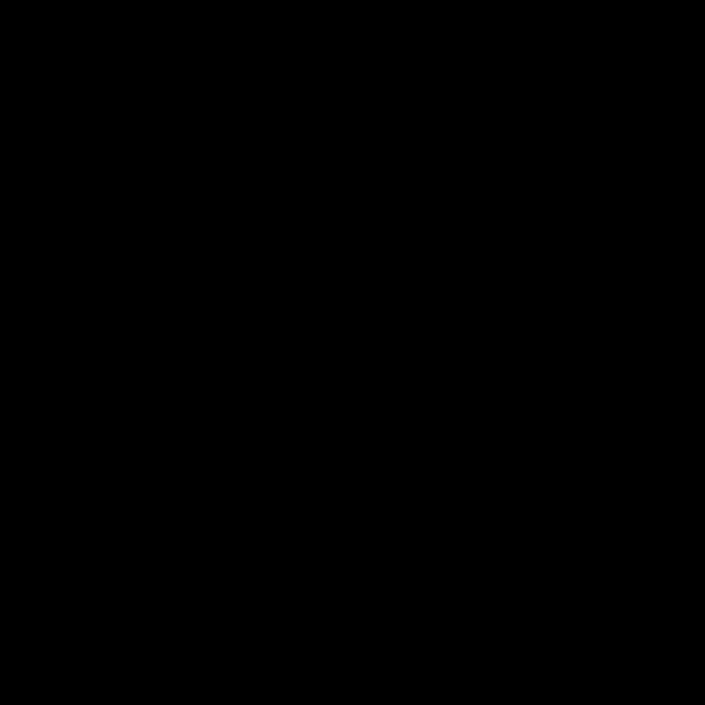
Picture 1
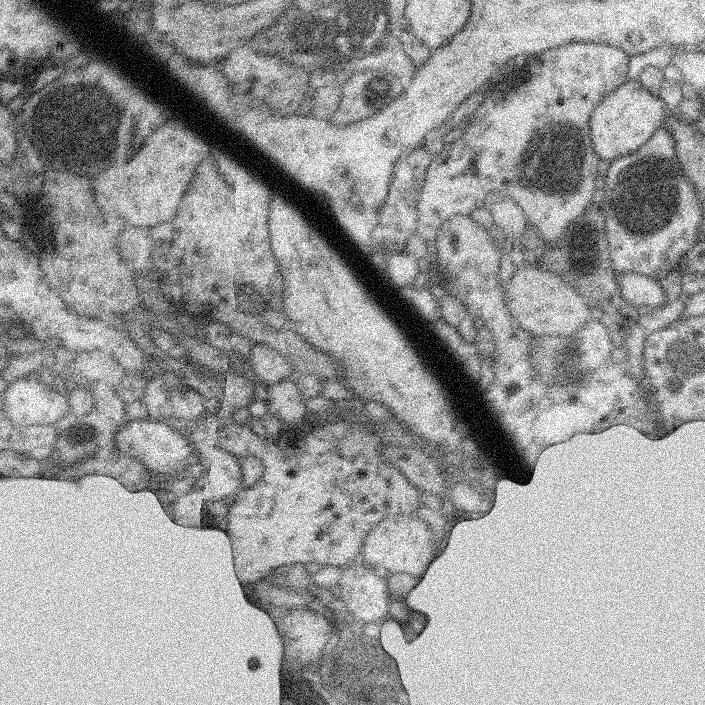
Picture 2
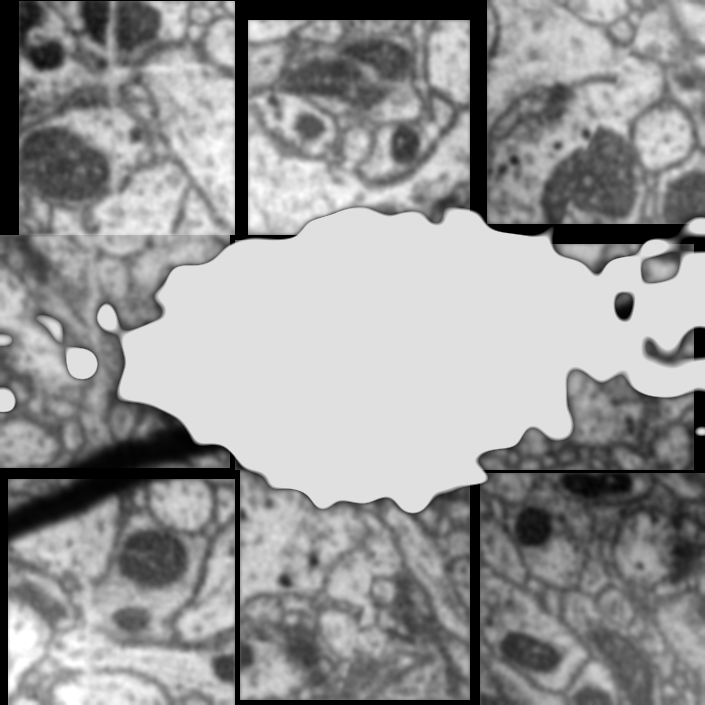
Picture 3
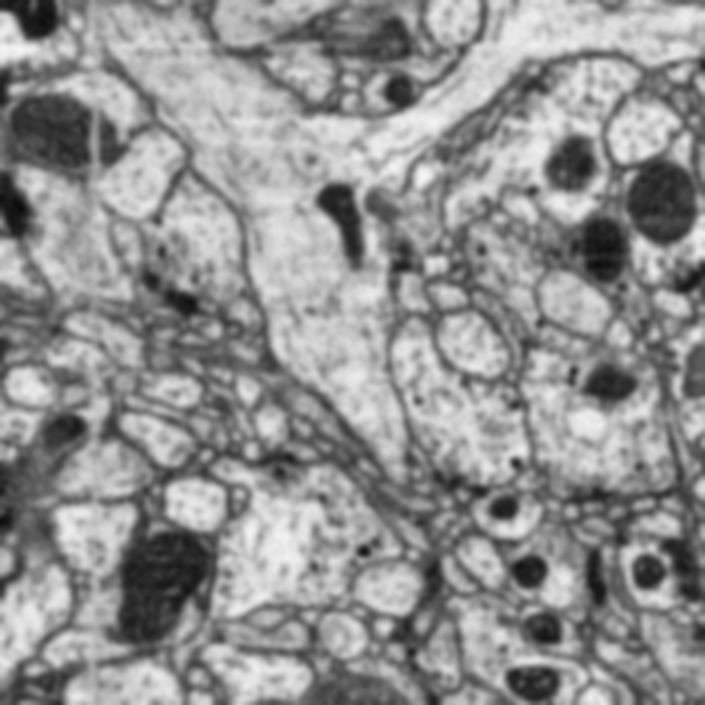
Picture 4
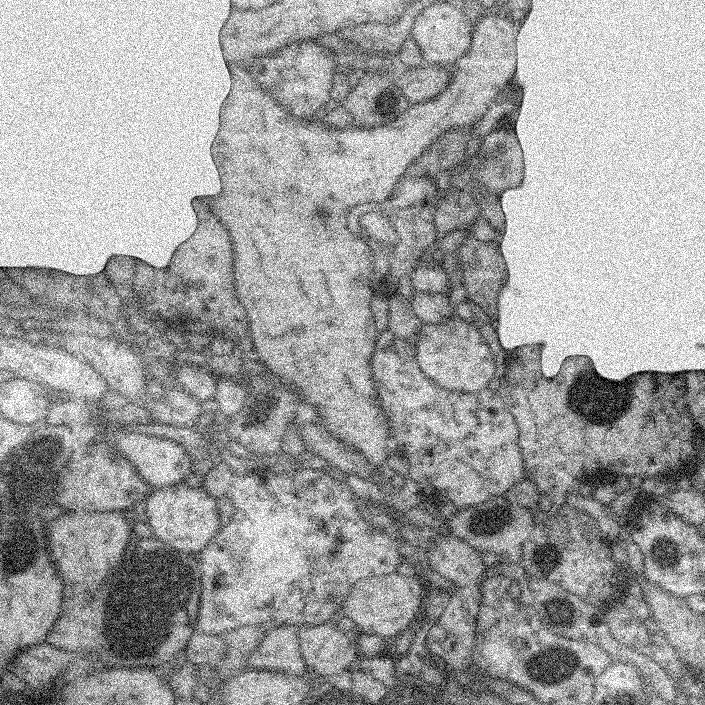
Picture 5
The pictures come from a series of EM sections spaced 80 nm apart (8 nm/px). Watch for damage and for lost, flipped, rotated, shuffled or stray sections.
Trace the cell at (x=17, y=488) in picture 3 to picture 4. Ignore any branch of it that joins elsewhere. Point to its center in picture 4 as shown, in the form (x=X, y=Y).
(x=33, y=386)

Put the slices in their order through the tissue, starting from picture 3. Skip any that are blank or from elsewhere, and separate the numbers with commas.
3, 2, 4, 5

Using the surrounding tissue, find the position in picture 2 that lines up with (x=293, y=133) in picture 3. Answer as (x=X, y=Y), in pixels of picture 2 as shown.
(x=255, y=97)

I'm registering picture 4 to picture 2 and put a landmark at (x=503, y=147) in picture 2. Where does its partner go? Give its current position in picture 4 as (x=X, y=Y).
(x=518, y=154)

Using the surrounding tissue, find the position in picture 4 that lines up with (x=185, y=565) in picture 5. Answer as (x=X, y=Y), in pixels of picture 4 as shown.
(x=200, y=549)

